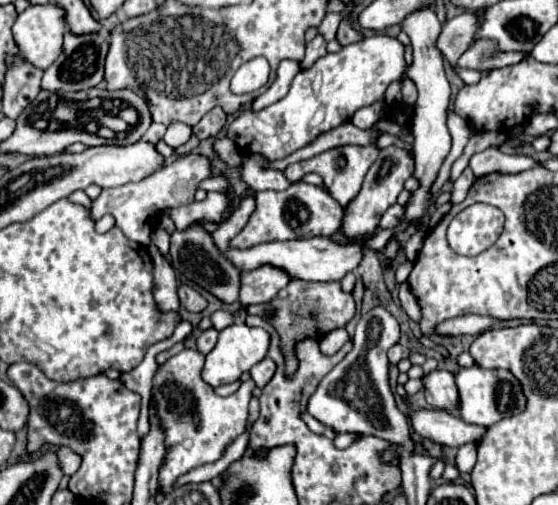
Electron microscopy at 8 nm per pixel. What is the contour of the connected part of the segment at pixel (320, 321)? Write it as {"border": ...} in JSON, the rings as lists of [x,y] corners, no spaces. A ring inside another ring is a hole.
{"border":[[[293,279],[293,281],[289,281],[289,285],[285,289],[281,289],[277,293],[275,299],[271,299],[271,303],[249,305],[247,313],[263,317],[275,327],[275,331],[279,333],[281,351],[283,351],[285,363],[287,363],[285,375],[293,377],[293,373],[299,367],[299,361],[295,357],[295,345],[305,339],[321,339],[323,335],[327,335],[339,327],[345,327],[347,319],[353,319],[353,315],[355,315],[355,299],[351,293],[341,291],[341,285],[337,281],[309,283],[309,281]]]}

